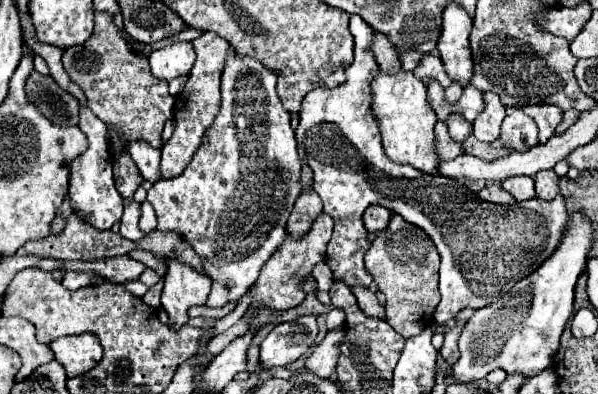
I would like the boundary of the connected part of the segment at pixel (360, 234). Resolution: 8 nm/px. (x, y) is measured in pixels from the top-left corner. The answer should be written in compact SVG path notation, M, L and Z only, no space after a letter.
M350 16L350 32L354 36L354 62L346 66L346 82L342 82L336 88L314 88L308 92L300 106L300 126L296 128L296 142L298 142L298 154L302 160L308 162L308 166L314 172L314 192L322 198L324 212L332 216L334 220L334 232L326 248L326 264L330 266L334 280L342 280L348 286L354 284L372 284L372 276L364 268L364 254L370 246L366 240L368 232L362 224L362 214L370 204L382 204L388 210L394 210L394 214L404 216L408 222L420 226L436 244L442 264L440 264L440 294L442 300L434 312L434 322L438 330L454 318L464 308L482 308L486 304L492 304L500 300L510 288L522 280L524 276L532 274L558 246L562 228L566 222L566 206L564 196L558 194L554 200L542 200L542 198L530 198L524 202L516 202L512 206L500 206L494 202L484 202L478 196L472 196L472 190L468 190L464 184L444 178L440 174L426 174L416 170L410 164L394 162L386 156L382 144L380 144L380 130L376 128L376 120L370 112L368 104L368 80L376 76L378 64L374 62L374 56L370 52L372 42L372 28L360 18Z

